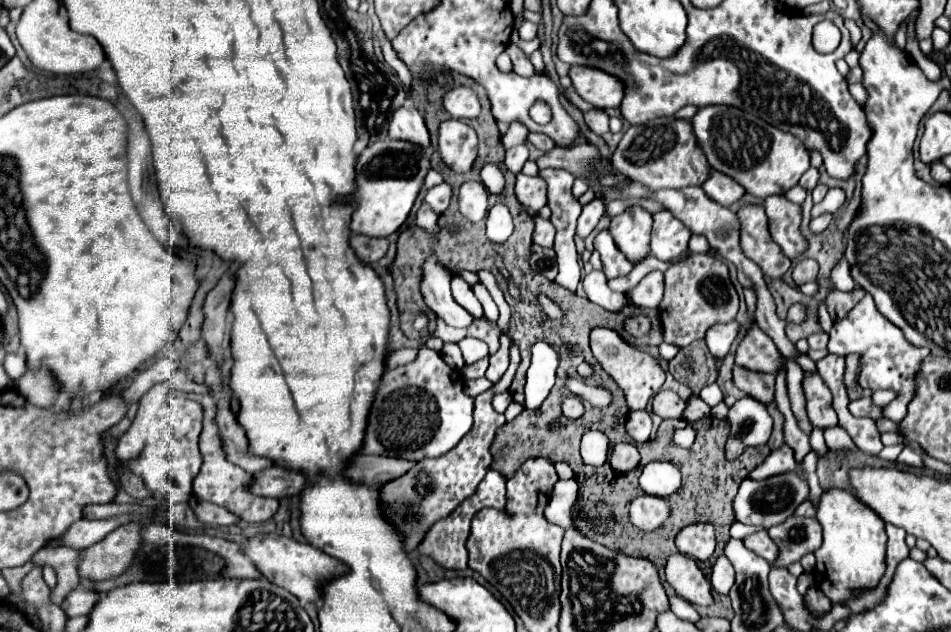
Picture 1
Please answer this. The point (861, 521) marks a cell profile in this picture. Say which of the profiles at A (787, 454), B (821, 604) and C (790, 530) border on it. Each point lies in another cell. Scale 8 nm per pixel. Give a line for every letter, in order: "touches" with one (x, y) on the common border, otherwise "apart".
A: apart
B: touches (824, 592)
C: touches (822, 533)

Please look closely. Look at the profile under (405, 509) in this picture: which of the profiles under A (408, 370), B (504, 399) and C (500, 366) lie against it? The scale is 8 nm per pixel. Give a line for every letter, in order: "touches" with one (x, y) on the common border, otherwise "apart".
A: touches (459, 440)
B: touches (491, 401)
C: touches (508, 363)

